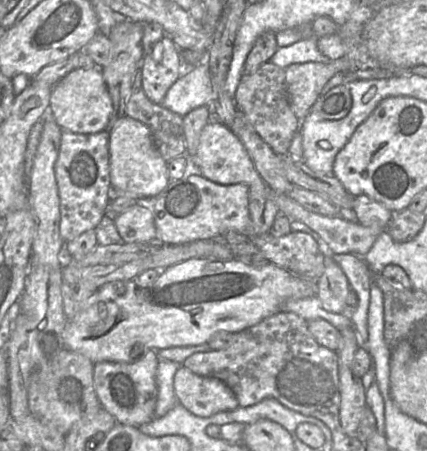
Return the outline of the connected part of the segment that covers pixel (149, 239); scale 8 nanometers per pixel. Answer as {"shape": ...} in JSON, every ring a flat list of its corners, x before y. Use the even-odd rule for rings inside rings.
{"shape":[[149,200,138,202,114,216,117,231,124,243,152,243,157,241,153,211]]}

